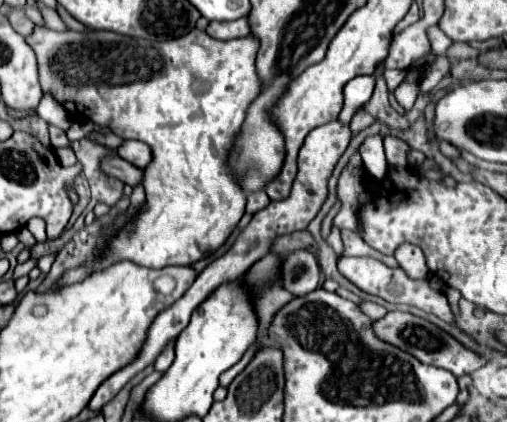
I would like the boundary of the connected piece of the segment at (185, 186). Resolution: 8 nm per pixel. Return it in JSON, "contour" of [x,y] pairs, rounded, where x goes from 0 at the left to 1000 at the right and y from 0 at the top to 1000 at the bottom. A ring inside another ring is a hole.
{"contour":[[[71,59],[51,88],[51,102],[71,126],[75,187],[87,225],[103,225],[150,282],[158,273],[162,282],[237,315],[241,329],[284,334],[300,353],[300,382],[284,400],[280,424],[292,495],[272,514],[264,543],[241,547],[205,585],[193,614],[134,642],[107,680],[154,671],[178,647],[209,637],[213,628],[241,614],[256,614],[296,637],[320,637],[331,628],[383,628],[442,581],[485,500],[485,462],[465,443],[458,410],[446,396],[446,363],[454,363],[462,325],[481,291],[489,249],[513,216],[513,192],[501,164],[509,97],[501,88],[430,97],[387,64],[363,88],[308,102],[292,92],[249,88],[225,73],[107,73],[91,59]]]}

